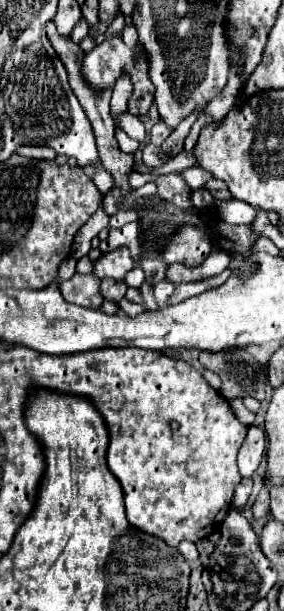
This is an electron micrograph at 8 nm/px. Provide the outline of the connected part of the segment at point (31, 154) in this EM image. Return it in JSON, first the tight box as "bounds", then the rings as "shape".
{"bounds":[16,146,56,158],"shape":[[[20,146],[18,150],[16,150],[18,154],[22,154],[22,156],[26,156],[26,158],[56,158],[56,152],[52,150],[52,148],[46,148],[46,146]]]}

